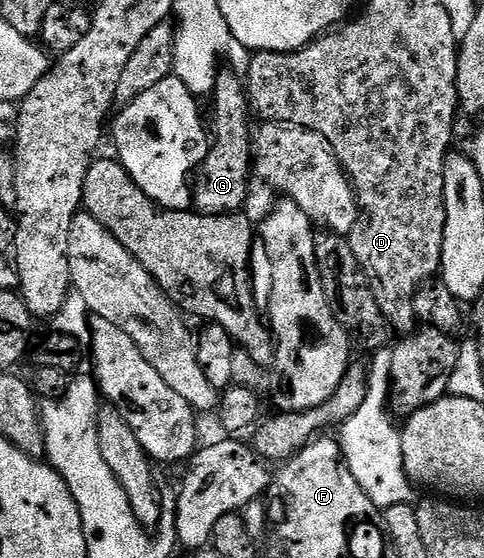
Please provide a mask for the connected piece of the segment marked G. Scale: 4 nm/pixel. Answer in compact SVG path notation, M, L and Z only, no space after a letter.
M221 69L212 93L212 136L205 160L195 171L191 183L193 207L203 215L227 215L239 211L248 196L248 176L252 174L252 128L248 126L249 97L243 79Z

